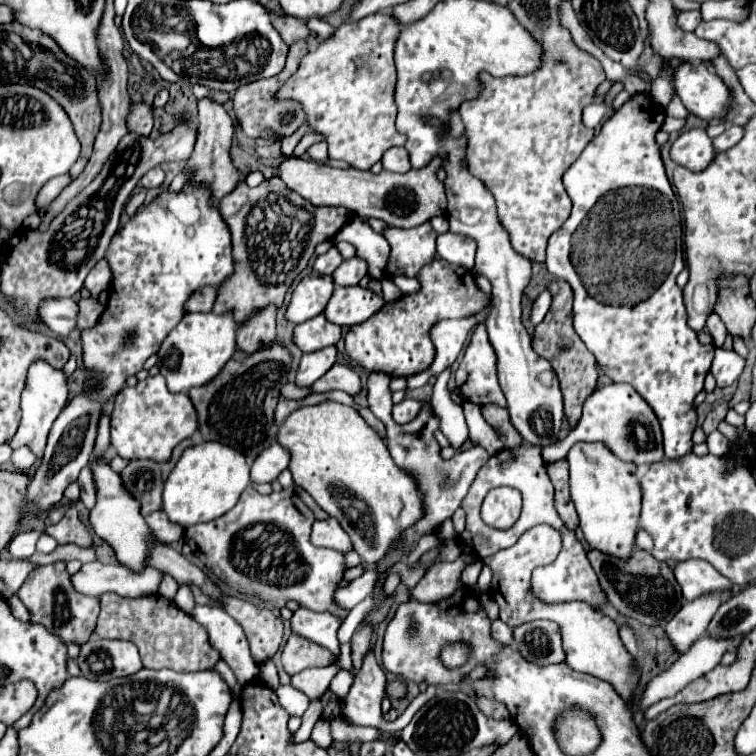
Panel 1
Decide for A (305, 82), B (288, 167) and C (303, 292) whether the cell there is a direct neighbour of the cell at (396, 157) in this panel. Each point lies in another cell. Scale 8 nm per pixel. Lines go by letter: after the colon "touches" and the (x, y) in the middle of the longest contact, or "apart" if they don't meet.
A: touches (391, 148)
B: touches (397, 172)
C: apart

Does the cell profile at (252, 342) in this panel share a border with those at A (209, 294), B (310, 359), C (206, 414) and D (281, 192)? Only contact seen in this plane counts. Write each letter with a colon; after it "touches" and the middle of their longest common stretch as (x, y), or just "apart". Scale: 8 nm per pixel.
A: apart
B: apart
C: touches (254, 352)
D: touches (258, 311)

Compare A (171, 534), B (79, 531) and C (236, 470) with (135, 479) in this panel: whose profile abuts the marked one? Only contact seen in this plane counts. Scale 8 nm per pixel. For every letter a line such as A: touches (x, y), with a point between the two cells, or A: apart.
A: touches (153, 512)
B: apart
C: touches (171, 470)

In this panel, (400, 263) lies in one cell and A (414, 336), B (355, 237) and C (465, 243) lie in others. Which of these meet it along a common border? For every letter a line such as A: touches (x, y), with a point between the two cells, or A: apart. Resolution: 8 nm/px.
A: touches (425, 264)
B: touches (387, 252)
C: touches (435, 245)

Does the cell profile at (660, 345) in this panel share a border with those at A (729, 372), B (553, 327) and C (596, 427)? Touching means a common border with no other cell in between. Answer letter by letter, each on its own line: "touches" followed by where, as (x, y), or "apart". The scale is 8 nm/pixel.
A: touches (712, 359)
B: touches (573, 324)
C: touches (652, 410)

